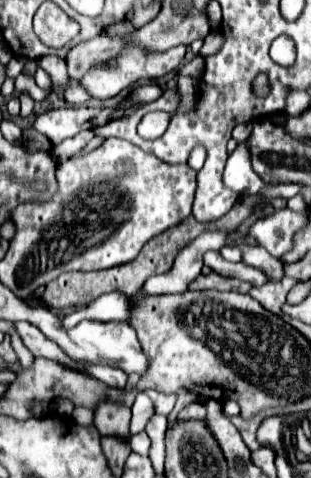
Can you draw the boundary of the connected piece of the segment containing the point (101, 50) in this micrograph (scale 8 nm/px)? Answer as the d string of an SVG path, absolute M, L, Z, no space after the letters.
M101 34L93 40L79 42L65 54L65 64L67 64L67 74L73 80L79 80L85 70L89 70L91 64L113 60L115 54L119 54L121 46L125 40L121 38L111 38L107 34Z

